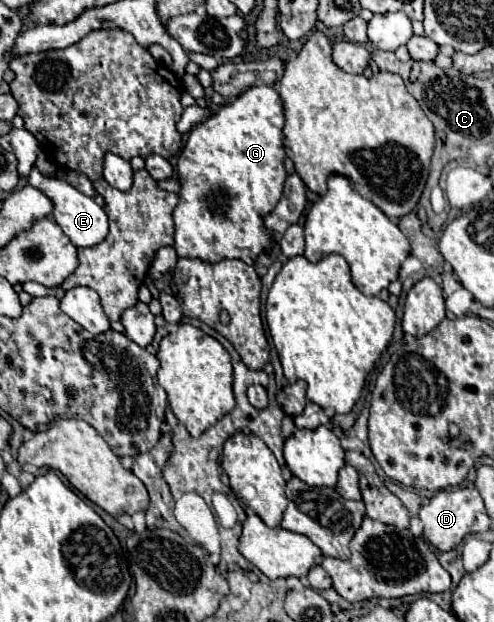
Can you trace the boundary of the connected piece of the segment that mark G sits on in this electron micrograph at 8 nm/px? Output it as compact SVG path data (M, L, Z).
M257 85L257 87L249 87L247 91L243 91L235 101L221 105L221 109L215 115L211 115L207 121L195 125L189 131L187 143L185 143L179 159L177 159L177 179L179 179L181 189L179 189L179 203L173 209L173 221L175 221L175 245L173 247L175 247L179 257L201 259L203 263L219 263L221 259L239 259L247 265L253 265L261 255L271 253L271 249L273 249L273 231L265 225L265 217L269 217L271 211L275 209L275 205L279 203L281 193L283 193L283 185L285 185L285 179L287 179L287 171L283 167L283 157L285 157L283 135L281 135L283 123L285 123L285 113L283 113L283 101L277 93L277 87L275 85Z

